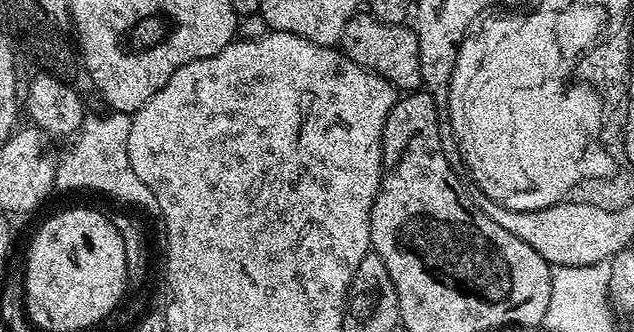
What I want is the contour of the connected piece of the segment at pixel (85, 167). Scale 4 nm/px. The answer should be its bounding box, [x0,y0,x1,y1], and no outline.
[56,111,160,217]

